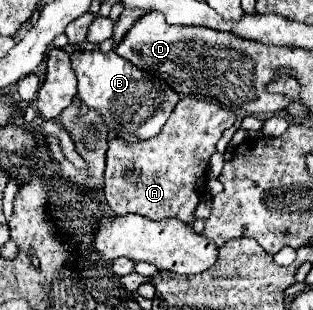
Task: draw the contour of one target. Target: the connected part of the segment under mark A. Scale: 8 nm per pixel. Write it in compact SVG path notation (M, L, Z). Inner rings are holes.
M183 98L173 108L163 130L151 140L127 142L113 138L107 150L105 168L105 198L115 216L129 212L141 214L149 220L177 218L193 226L195 208L205 192L209 158L221 134L235 124L235 114L211 102Z

